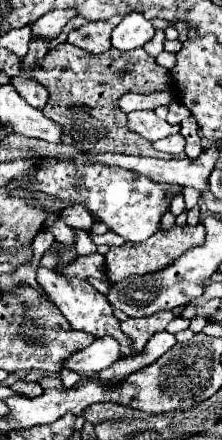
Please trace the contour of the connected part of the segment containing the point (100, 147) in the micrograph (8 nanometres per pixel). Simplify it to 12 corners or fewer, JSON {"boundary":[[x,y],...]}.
{"boundary":[[121,16],[87,22],[37,62],[61,144],[165,158],[127,130],[127,92],[169,90]]}

